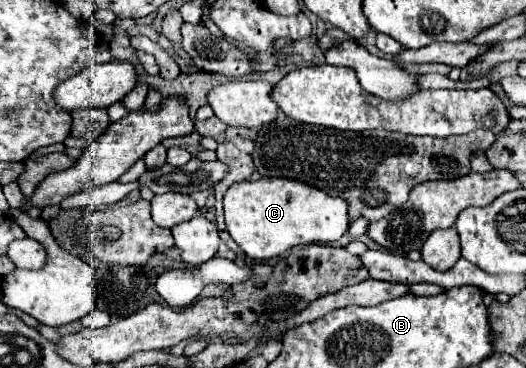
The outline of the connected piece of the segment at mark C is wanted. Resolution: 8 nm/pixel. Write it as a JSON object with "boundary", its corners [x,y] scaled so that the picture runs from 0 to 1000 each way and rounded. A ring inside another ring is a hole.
{"boundary":[[[490,486],[490,492],[460,492],[445,497],[426,535],[426,590],[437,644],[456,666],[456,677],[479,704],[517,704],[532,688],[586,660],[635,660],[662,628],[662,552],[650,541],[631,541],[597,508],[574,503],[555,486]]]}

